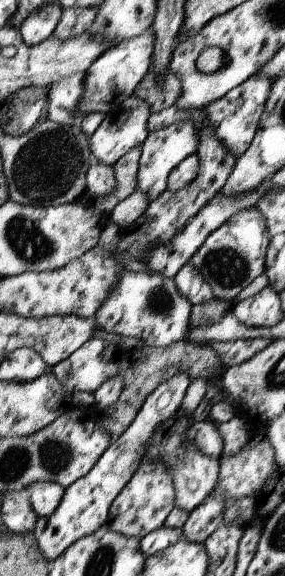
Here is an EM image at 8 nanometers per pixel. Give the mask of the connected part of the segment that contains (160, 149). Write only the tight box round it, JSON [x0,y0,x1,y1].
[136,120,200,203]

